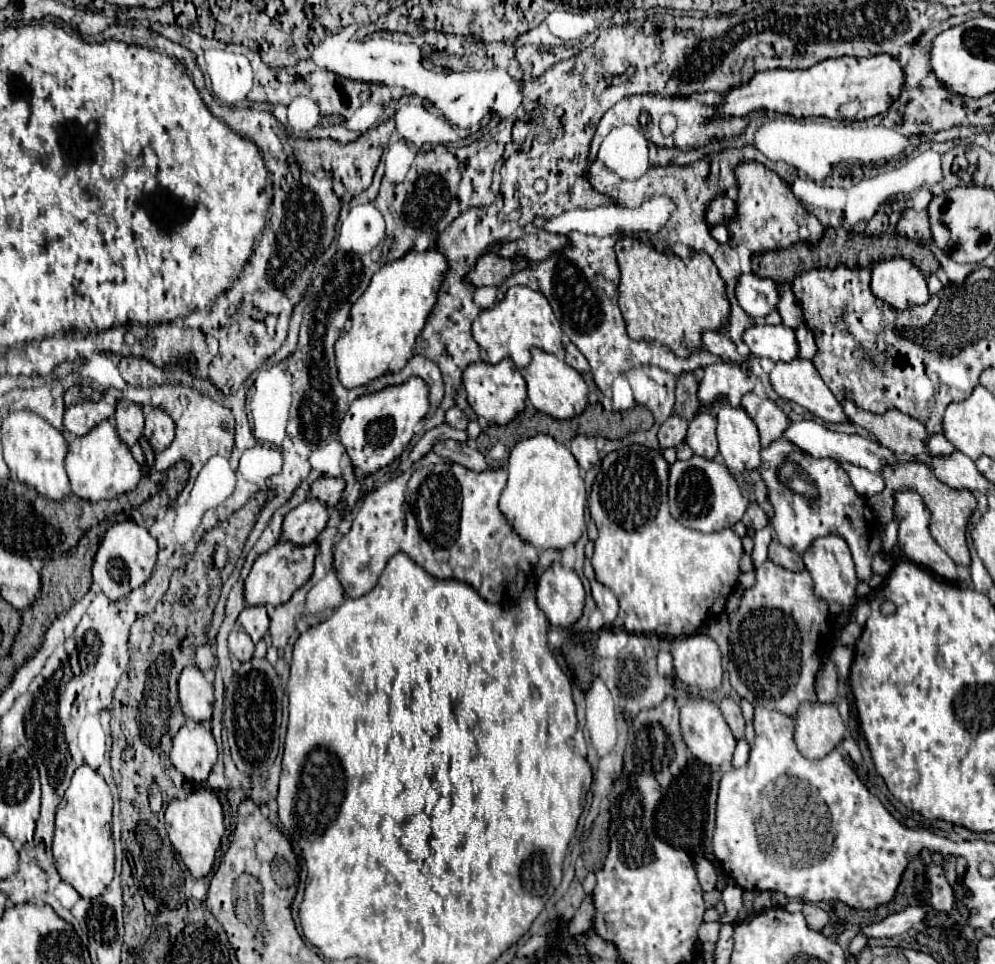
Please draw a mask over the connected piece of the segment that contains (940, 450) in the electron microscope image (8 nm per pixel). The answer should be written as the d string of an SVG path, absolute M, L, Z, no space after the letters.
M931 435L927 449L933 455L953 455L953 451L957 451L957 447L953 447L953 443L949 443L943 435Z

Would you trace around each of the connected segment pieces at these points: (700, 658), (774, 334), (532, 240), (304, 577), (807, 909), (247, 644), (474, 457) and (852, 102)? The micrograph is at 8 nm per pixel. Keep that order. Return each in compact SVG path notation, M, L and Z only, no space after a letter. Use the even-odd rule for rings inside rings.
M691 635L673 643L673 665L677 677L701 691L721 687L721 651L709 635Z
M751 325L743 333L743 341L755 357L767 357L771 361L791 361L797 357L795 331L785 325Z
M535 231L535 233L525 233L515 241L501 241L499 255L505 259L511 257L525 257L527 261L543 261L549 257L549 253L561 249L567 245L565 235L549 233L549 231Z
M279 541L265 555L259 555L251 567L251 573L245 579L245 601L249 605L281 605L287 603L293 593L309 581L313 573L313 557L317 553L315 543L307 547L295 547L291 543Z
M801 903L801 911L805 913L805 919L807 919L807 923L809 923L811 929L821 931L821 929L829 923L827 911L823 911L819 905L813 905L813 903Z
M235 627L229 633L229 651L231 651L233 657L237 657L237 661L241 661L241 663L249 661L253 657L253 647L255 645L253 645L251 637L243 629Z
M441 441L441 443L435 443L433 445L433 451L447 459L447 461L453 461L453 463L459 463L471 471L487 471L491 469L489 463L485 461L483 453L479 453L477 449L469 447L469 445L463 445L463 443L457 443L457 441Z
M889 55L875 57L841 57L825 59L811 69L773 69L757 73L747 85L731 89L725 103L719 105L723 115L745 117L751 111L767 109L777 113L787 113L797 119L803 117L827 117L835 121L863 121L881 115L899 97L903 69L899 61Z

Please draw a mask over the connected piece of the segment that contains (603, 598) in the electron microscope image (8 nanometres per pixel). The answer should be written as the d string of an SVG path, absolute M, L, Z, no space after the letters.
M591 581L591 593L593 593L593 599L595 599L597 607L601 609L603 617L605 617L605 623L613 623L615 617L617 617L615 595L607 587L603 587L599 581Z

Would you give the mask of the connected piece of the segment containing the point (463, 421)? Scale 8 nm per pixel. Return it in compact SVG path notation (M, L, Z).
M451 407L447 411L447 425L455 427L455 429L467 429L467 417L463 415L463 411L459 407Z

